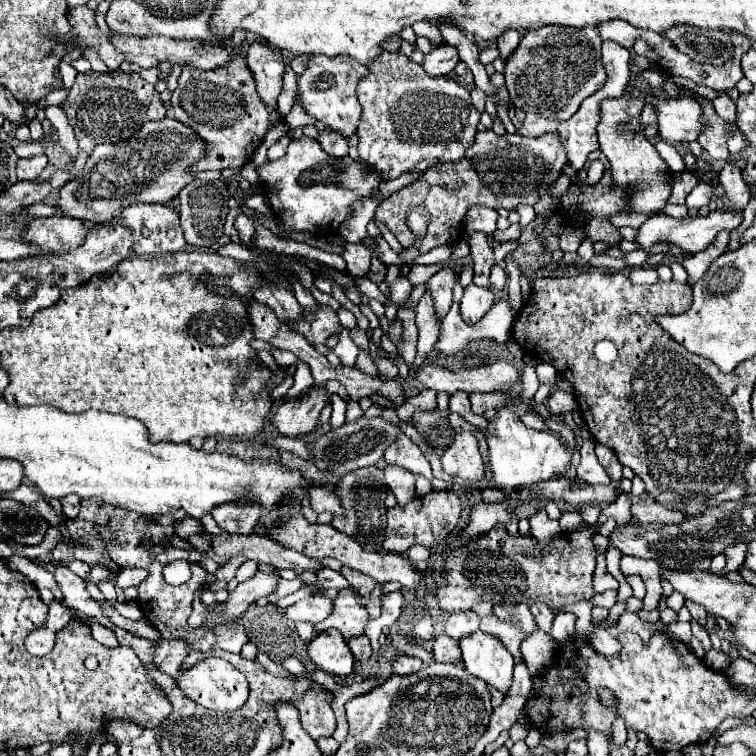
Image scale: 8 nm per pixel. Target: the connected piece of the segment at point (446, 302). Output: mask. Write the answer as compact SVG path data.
M441 267L429 281L425 281L425 291L431 293L435 303L437 319L443 319L451 309L451 291L453 291L453 271Z

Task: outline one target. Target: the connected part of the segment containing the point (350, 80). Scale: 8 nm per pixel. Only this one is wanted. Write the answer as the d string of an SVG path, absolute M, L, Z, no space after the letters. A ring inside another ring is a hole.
M319 53L311 55L305 73L297 79L297 95L301 107L317 121L325 123L329 129L349 139L357 131L357 123L361 119L361 105L357 101L355 87L363 73L367 73L367 67L361 65L359 61L353 61L349 55L337 57L321 57Z

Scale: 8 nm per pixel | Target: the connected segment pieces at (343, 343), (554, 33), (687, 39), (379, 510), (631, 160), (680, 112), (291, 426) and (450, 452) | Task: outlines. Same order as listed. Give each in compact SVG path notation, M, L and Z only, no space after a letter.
M343 329L339 333L339 343L331 349L341 359L343 365L355 365L355 359L357 359L357 353L359 353L359 347L353 343L349 333L349 329Z
M543 25L521 37L519 47L505 61L505 85L513 97L513 105L525 113L537 113L545 119L565 121L577 113L583 99L593 95L605 83L605 69L601 65L601 37L597 27L569 29L565 25Z
M673 25L663 31L663 37L697 63L723 65L733 57L731 39L723 31L709 31L693 25Z
M365 467L365 469L351 471L343 475L337 489L341 489L341 503L345 509L345 517L333 517L331 525L337 531L353 537L363 549L381 551L383 541L385 541L385 515L387 515L387 509L383 505L387 497L387 485L383 479L383 471L379 467Z
M635 79L631 85L631 91L637 89L639 97L615 97L615 99L603 99L601 101L601 113L597 123L597 137L603 155L611 163L613 179L619 185L625 185L627 189L633 189L633 205L625 209L625 213L657 213L657 209L663 209L667 205L669 197L669 169L665 161L659 157L655 147L647 141L641 125L641 111L645 105L645 99L649 97L651 85L645 79Z
M651 97L647 103L653 103L657 107L659 137L669 143L691 143L705 131L703 107L691 97L675 101L661 101L659 97Z
M311 389L305 397L297 397L291 401L283 401L275 415L273 415L273 427L283 437L299 437L305 433L311 433L317 427L319 413L327 405L327 391L325 389Z
M469 431L457 433L453 445L443 453L441 463L449 475L461 477L465 481L481 481L485 475L477 439Z

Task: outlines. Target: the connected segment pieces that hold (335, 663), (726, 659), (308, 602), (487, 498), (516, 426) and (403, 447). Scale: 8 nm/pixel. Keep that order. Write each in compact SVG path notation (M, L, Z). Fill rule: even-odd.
M329 629L321 635L317 635L309 645L309 659L325 673L347 677L353 673L353 653L347 647L345 639L337 629Z
M713 648L705 654L704 660L707 666L719 672L725 672L731 662L731 658L727 654L723 651L714 651Z
M311 595L309 599L303 599L291 607L287 607L285 615L291 621L305 621L305 623L319 623L333 611L333 601L321 595Z
M485 489L483 491L483 501L487 505L491 505L491 503L503 503L505 501L505 491L503 489Z
M509 407L499 409L497 417L491 419L487 429L481 431L487 439L487 465L493 473L495 483L505 489L517 489L523 485L549 481L553 475L561 475L571 461L571 455L557 433L525 427L517 413Z
M399 433L399 437L385 449L383 453L383 461L387 465L397 465L397 467L403 467L411 473L421 473L425 475L427 479L431 479L431 465L429 461L425 459L423 451L403 433Z

